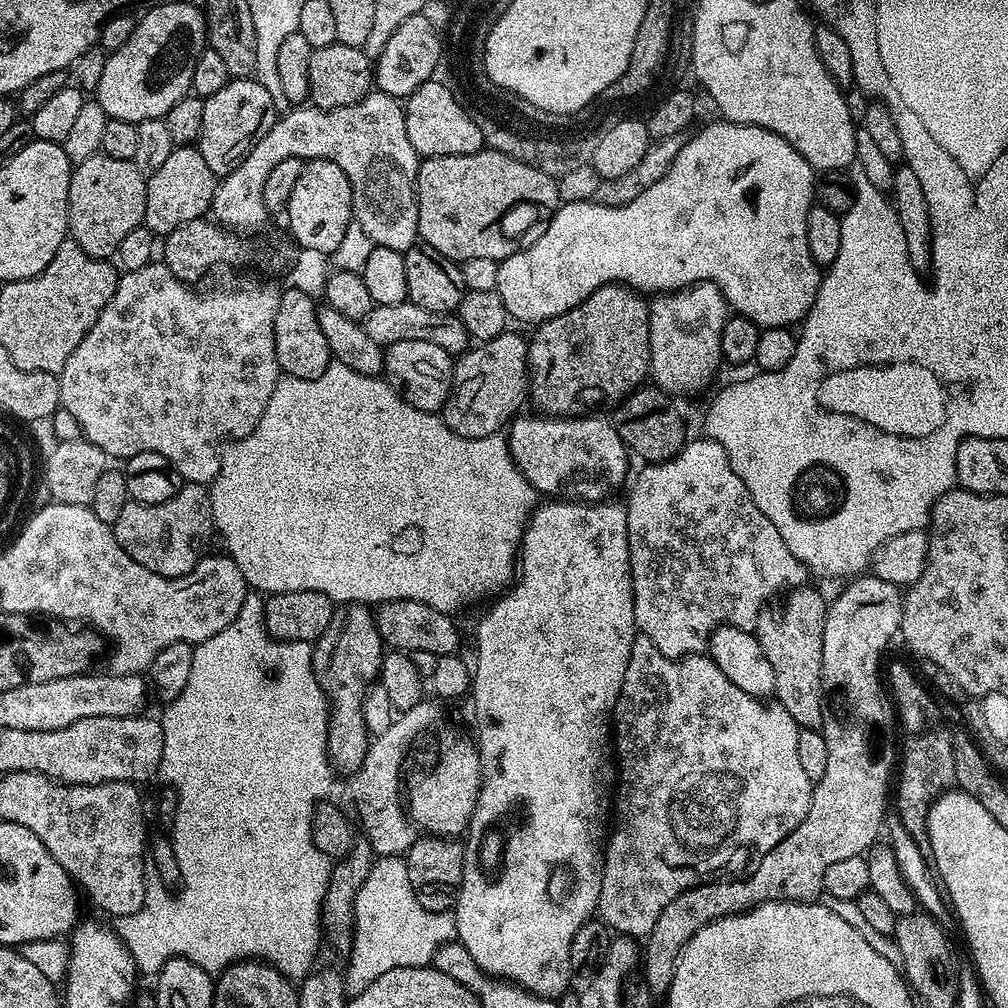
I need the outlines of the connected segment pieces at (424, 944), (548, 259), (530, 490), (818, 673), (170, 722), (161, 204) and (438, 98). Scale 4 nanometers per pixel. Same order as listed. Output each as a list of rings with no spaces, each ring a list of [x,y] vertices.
[[[381,856],[373,863],[362,890],[358,890],[358,898],[352,904],[352,908],[356,911],[356,926],[352,929],[352,957],[348,960],[348,972],[346,968],[344,976],[345,989],[352,994],[366,990],[366,986],[370,986],[374,978],[386,974],[386,970],[406,966],[429,967],[440,945],[449,943],[456,935],[456,918],[451,911],[431,912],[420,905],[410,882],[407,863],[399,856]]]
[[[719,123],[706,125],[697,136],[689,135],[678,150],[673,164],[666,170],[665,176],[648,190],[642,191],[642,194],[628,205],[615,208],[598,205],[590,200],[573,204],[561,203],[560,207],[553,212],[551,220],[547,221],[546,234],[542,234],[538,242],[534,242],[529,248],[522,249],[510,258],[499,261],[498,286],[495,291],[502,298],[509,317],[513,321],[521,320],[524,324],[539,326],[558,314],[566,314],[566,310],[574,310],[574,306],[590,298],[594,290],[607,284],[627,284],[641,294],[649,294],[648,292],[663,294],[674,292],[677,288],[689,288],[692,284],[711,282],[718,286],[718,290],[722,290],[728,307],[733,313],[750,318],[755,324],[760,325],[761,329],[799,325],[814,306],[822,279],[821,265],[816,264],[810,254],[810,242],[806,230],[806,214],[814,203],[817,173],[810,166],[810,162],[806,162],[806,158],[802,158],[802,154],[798,154],[798,150],[794,150],[790,142],[786,142],[786,138],[753,124]]]
[[[335,362],[328,364],[324,373],[313,380],[281,375],[279,382],[274,386],[274,394],[270,394],[270,402],[266,406],[266,410],[262,414],[258,426],[248,436],[244,436],[241,440],[231,441],[221,451],[220,469],[216,475],[216,479],[210,485],[210,491],[212,493],[212,522],[215,531],[218,533],[218,536],[224,539],[224,544],[228,547],[225,548],[227,555],[231,556],[232,561],[238,566],[238,570],[242,570],[242,578],[248,583],[249,589],[255,590],[260,594],[293,592],[294,590],[314,590],[315,592],[326,594],[326,598],[330,598],[333,605],[336,606],[343,606],[345,604],[379,606],[386,600],[413,600],[414,602],[422,602],[426,606],[434,606],[434,610],[442,610],[449,614],[456,614],[459,608],[466,607],[471,600],[480,600],[483,596],[488,596],[487,598],[495,597],[497,593],[507,589],[513,583],[514,569],[518,564],[520,542],[524,539],[524,527],[528,524],[528,518],[532,515],[538,504],[536,489],[532,487],[532,483],[522,474],[522,470],[518,470],[518,466],[508,449],[508,441],[503,435],[497,434],[487,436],[486,438],[462,438],[458,434],[454,434],[454,430],[450,430],[446,426],[443,415],[427,412],[426,410],[418,410],[414,406],[407,404],[389,386],[387,380],[380,376],[357,374],[354,370],[350,370],[350,366],[342,366]]]
[[[796,586],[787,593],[788,601],[784,604],[784,613],[780,620],[768,620],[757,623],[754,628],[754,635],[762,646],[762,654],[770,661],[770,667],[774,670],[774,682],[776,690],[774,693],[775,703],[780,704],[790,718],[800,728],[819,729],[824,723],[824,706],[826,695],[824,683],[822,682],[822,634],[824,616],[828,612],[829,605],[823,600],[814,589],[809,586]]]
[[[250,594],[242,602],[242,610],[238,610],[238,614],[234,614],[234,622],[230,622],[230,626],[226,626],[226,630],[218,630],[218,634],[214,634],[214,638],[206,638],[206,642],[195,645],[194,647],[194,663],[190,665],[190,679],[186,682],[186,687],[182,689],[182,694],[178,694],[178,698],[174,698],[165,708],[168,708],[162,715],[160,725],[162,726],[162,758],[160,759],[159,775],[164,776],[163,783],[171,786],[178,794],[178,814],[174,818],[174,826],[170,829],[170,839],[174,848],[174,854],[177,855],[179,869],[181,871],[182,887],[179,889],[180,896],[171,896],[173,894],[167,887],[156,886],[149,891],[148,897],[144,900],[144,904],[134,914],[129,916],[118,916],[114,920],[114,931],[120,936],[120,941],[130,950],[130,954],[136,962],[137,969],[141,973],[144,972],[148,978],[155,977],[156,973],[162,970],[162,966],[166,966],[166,962],[175,956],[185,956],[190,962],[194,962],[198,966],[202,966],[202,970],[206,970],[210,974],[219,974],[233,964],[241,960],[257,959],[263,963],[271,964],[289,980],[296,982],[313,971],[314,965],[317,963],[316,955],[320,952],[320,936],[322,940],[322,913],[324,910],[324,899],[326,898],[326,886],[330,882],[330,874],[332,873],[332,864],[328,857],[322,854],[322,850],[318,850],[318,846],[314,846],[312,841],[312,817],[316,815],[316,805],[325,799],[324,796],[332,788],[332,776],[334,777],[334,769],[331,760],[328,759],[328,699],[322,690],[322,686],[318,686],[318,682],[314,678],[314,670],[312,669],[312,644],[306,642],[286,642],[285,640],[274,640],[268,635],[266,626],[264,625],[264,602],[265,597],[260,594]]]
[[[177,146],[164,165],[151,172],[147,181],[143,227],[154,234],[167,234],[178,230],[178,226],[186,226],[186,222],[209,215],[218,177],[206,166],[206,158],[202,158],[199,147]]]
[[[433,79],[411,92],[404,104],[404,117],[406,134],[410,137],[410,146],[414,146],[417,156],[461,156],[481,151],[485,147],[482,134],[464,113],[465,108],[456,94]]]

